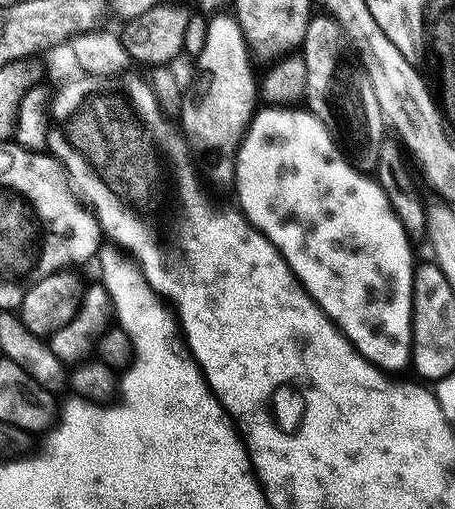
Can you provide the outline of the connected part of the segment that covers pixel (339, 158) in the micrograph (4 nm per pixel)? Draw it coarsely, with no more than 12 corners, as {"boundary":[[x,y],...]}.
{"boundary":[[301,106],[254,112],[240,211],[363,358],[413,355],[413,248]]}

